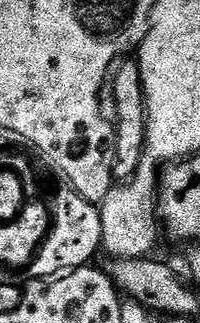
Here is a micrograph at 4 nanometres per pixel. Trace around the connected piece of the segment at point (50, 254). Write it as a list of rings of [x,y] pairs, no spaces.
[[[62,188],[54,201],[54,210],[51,212],[51,228],[47,238],[40,244],[39,250],[32,259],[30,266],[34,268],[36,275],[45,275],[51,271],[57,271],[60,267],[89,266],[92,259],[102,247],[102,217],[99,206],[83,199],[74,188]]]

